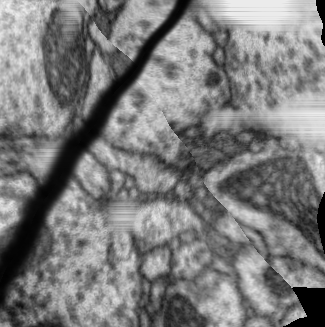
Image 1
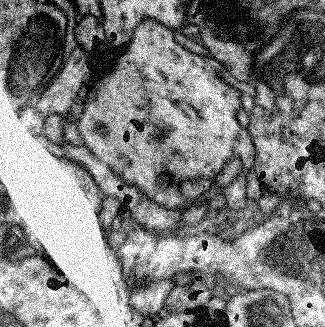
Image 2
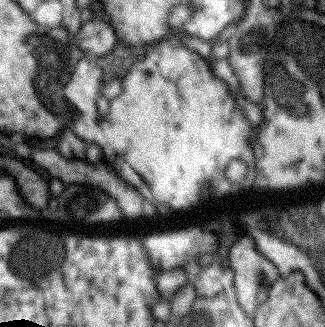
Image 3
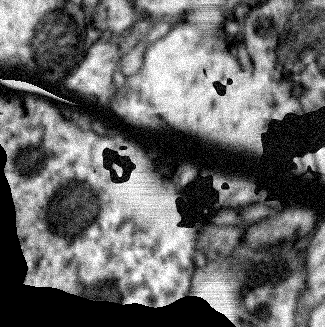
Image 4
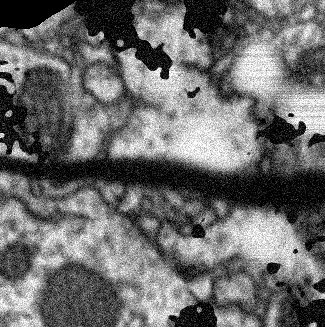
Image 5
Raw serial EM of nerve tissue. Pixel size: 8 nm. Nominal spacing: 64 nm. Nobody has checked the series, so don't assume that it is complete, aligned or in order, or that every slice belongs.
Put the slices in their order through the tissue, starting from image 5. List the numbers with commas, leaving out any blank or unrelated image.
5, 2, 1, 3, 4

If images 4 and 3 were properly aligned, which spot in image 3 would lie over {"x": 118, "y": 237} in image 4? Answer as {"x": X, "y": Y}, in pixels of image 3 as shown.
{"x": 78, "y": 277}

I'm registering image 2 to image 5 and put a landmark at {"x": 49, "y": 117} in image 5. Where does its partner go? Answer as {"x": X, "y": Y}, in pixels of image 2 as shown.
{"x": 39, "y": 65}

